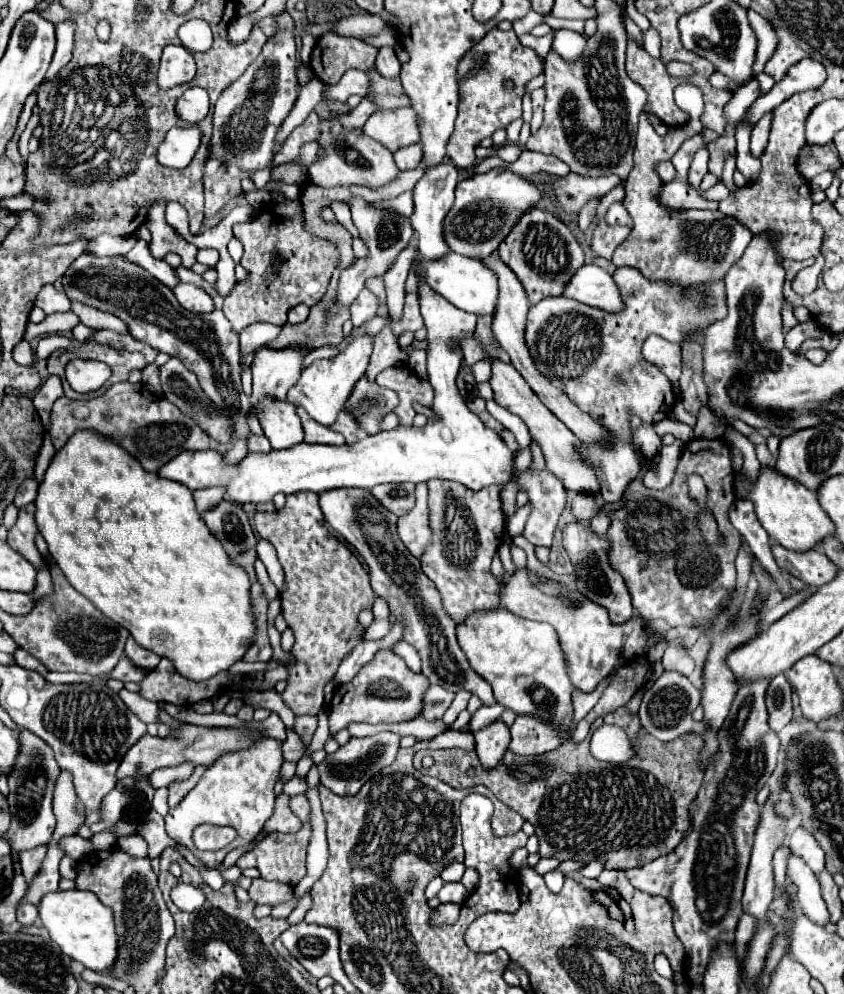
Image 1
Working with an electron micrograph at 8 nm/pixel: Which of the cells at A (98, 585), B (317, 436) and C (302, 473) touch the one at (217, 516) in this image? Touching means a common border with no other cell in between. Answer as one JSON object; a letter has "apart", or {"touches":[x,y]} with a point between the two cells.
{"A":{"touches":[215,537]},"B":"apart","C":{"touches":[234,502]}}

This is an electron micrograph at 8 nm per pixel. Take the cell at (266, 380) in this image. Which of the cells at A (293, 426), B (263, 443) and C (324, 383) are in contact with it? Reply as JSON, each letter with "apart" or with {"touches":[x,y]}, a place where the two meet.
{"A":{"touches":[269,396]},"B":"apart","C":{"touches":[293,384]}}

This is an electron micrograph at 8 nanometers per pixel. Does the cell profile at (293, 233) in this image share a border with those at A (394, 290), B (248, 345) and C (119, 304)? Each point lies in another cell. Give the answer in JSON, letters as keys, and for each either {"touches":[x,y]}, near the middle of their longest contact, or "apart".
{"A":"apart","B":{"touches":[247,326]},"C":{"touches":[228,321]}}

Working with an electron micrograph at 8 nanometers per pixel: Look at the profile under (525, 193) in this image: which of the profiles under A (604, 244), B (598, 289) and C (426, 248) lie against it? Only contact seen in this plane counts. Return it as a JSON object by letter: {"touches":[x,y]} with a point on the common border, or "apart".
{"A":"apart","B":"apart","C":{"touches":[446,215]}}

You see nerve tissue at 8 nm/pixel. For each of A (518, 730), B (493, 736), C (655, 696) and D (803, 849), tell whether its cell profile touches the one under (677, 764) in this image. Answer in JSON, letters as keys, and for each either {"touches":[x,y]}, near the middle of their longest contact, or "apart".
{"A":{"touches":[540,753]},"B":{"touches":[495,766]},"C":{"touches":[675,738]},"D":"apart"}

